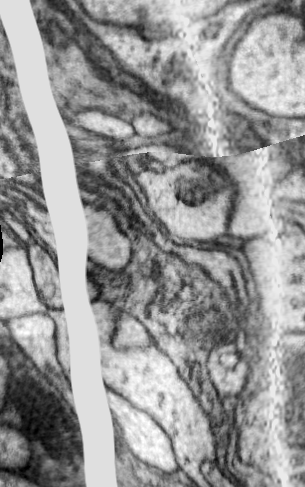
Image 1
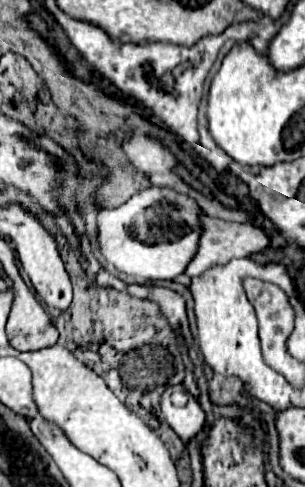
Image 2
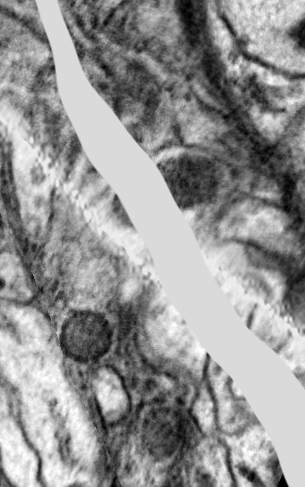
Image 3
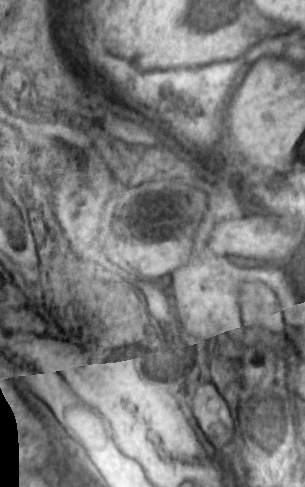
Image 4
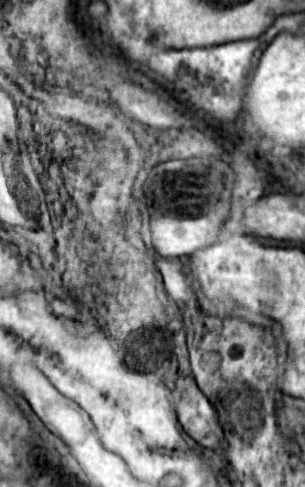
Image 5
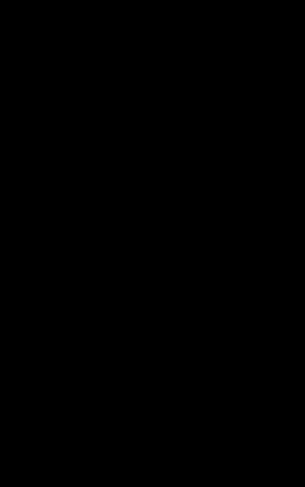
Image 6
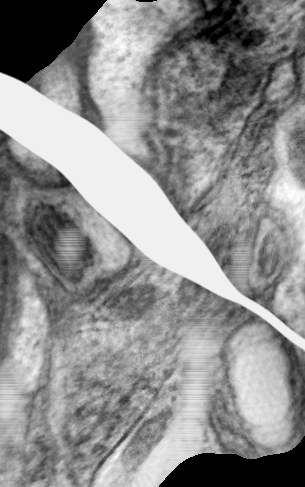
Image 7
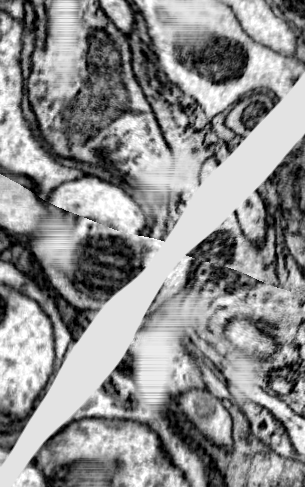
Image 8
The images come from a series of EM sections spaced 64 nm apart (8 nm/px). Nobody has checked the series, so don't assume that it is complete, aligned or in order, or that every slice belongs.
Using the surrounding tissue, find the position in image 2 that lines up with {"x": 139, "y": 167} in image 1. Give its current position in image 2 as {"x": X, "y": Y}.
{"x": 86, "y": 204}

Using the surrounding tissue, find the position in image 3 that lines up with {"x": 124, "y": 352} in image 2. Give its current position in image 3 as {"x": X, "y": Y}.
{"x": 74, "y": 314}

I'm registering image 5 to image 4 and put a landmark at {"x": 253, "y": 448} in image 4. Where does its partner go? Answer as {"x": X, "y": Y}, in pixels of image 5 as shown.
{"x": 233, "y": 441}

